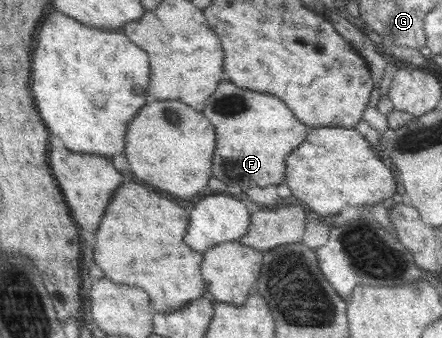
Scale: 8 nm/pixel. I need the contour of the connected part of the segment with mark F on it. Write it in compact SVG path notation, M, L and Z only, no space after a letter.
M226 79L220 84L216 97L208 100L208 117L216 125L220 145L216 153L216 177L227 185L240 185L246 194L252 185L268 187L286 183L288 157L308 140L312 127L306 125L275 94L244 89Z

